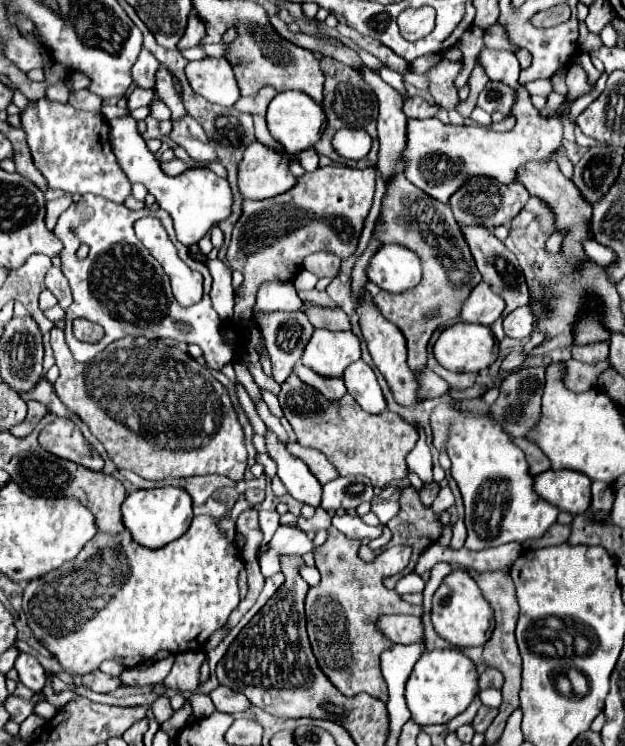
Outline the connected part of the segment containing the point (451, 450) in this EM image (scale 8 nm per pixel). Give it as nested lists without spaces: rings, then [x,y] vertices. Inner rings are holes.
[[[437,405],[431,413],[431,427],[435,447],[439,451],[447,447],[451,475],[463,495],[467,549],[481,551],[511,541],[539,539],[557,521],[559,509],[533,491],[533,477],[527,473],[523,451],[511,443],[511,437],[489,415],[475,417],[451,405]]]

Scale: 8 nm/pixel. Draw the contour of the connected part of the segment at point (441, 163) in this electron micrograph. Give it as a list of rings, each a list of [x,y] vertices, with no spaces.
[[[483,49],[479,59],[491,81],[503,81],[517,87],[517,107],[513,109],[513,117],[517,119],[515,127],[507,133],[497,133],[485,127],[457,127],[445,125],[439,119],[407,119],[407,145],[401,153],[403,175],[427,195],[441,203],[449,203],[449,197],[465,185],[471,177],[491,177],[503,185],[511,185],[517,181],[517,169],[531,161],[547,161],[553,159],[557,151],[563,149],[563,121],[561,117],[569,113],[569,107],[583,95],[591,93],[595,85],[589,83],[587,73],[579,65],[569,65],[567,71],[567,97],[563,101],[563,113],[553,113],[551,117],[541,115],[525,95],[525,89],[519,87],[515,71],[519,71],[519,61],[509,51],[491,51]]]

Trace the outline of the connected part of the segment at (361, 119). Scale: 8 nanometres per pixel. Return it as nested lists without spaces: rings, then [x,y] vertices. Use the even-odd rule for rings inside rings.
[[[323,57],[321,59],[321,71],[325,73],[325,101],[323,101],[323,111],[327,115],[327,127],[325,133],[321,135],[321,139],[315,145],[315,151],[319,155],[327,155],[331,161],[345,161],[343,157],[339,157],[331,145],[333,135],[339,129],[345,127],[355,127],[355,129],[365,129],[371,137],[373,137],[373,149],[369,151],[367,157],[359,159],[359,161],[345,161],[349,167],[357,167],[357,169],[365,169],[365,167],[373,167],[377,163],[377,151],[379,151],[379,141],[377,141],[377,131],[375,131],[375,121],[377,121],[377,99],[373,95],[373,91],[369,91],[369,87],[365,87],[365,83],[361,83],[361,77],[357,77],[357,73],[343,65],[341,61],[333,59],[333,57]]]

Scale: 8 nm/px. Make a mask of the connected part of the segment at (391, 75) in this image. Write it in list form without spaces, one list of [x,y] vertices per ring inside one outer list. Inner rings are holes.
[[[383,66],[381,69],[378,70],[378,73],[380,74],[383,81],[391,85],[393,88],[397,89],[403,97],[403,99],[407,98],[405,85],[404,85],[404,79],[401,74],[398,72],[389,69],[386,66]]]

